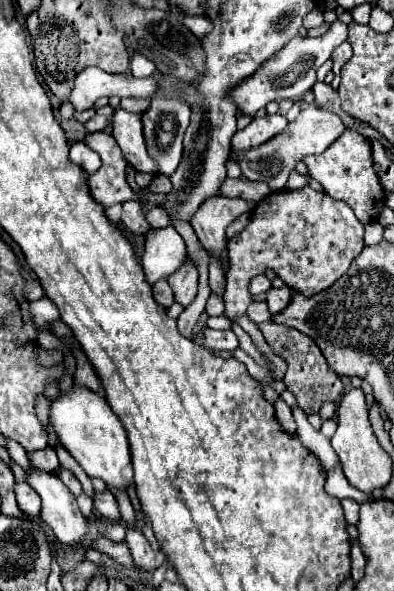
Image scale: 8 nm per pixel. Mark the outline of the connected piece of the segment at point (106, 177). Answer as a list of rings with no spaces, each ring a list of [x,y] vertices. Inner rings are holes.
[[[95,132],[85,136],[85,144],[93,148],[103,160],[103,166],[89,176],[89,190],[93,200],[103,208],[109,208],[119,202],[135,200],[137,194],[129,188],[125,180],[127,162],[115,138],[107,132]]]

